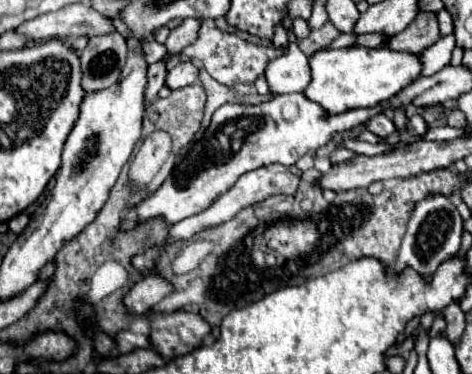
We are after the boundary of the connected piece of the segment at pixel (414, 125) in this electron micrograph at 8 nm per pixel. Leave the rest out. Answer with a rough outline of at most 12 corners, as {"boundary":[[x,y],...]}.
{"boundary":[[414,115],[408,121],[410,137],[424,135],[426,121],[422,115]]}

